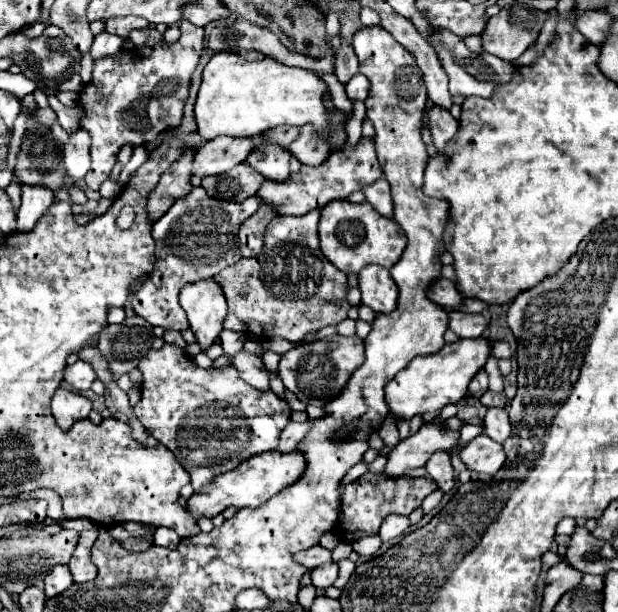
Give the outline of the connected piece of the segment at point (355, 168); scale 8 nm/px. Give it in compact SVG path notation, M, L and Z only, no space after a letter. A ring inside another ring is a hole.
M361 137L357 145L345 143L339 151L329 153L329 157L319 165L303 163L297 173L291 173L291 179L287 179L287 183L271 183L271 179L265 179L257 193L263 203L275 205L279 215L305 215L313 209L323 209L335 199L347 199L351 193L369 187L381 177L383 169L377 161L373 141L369 137Z

